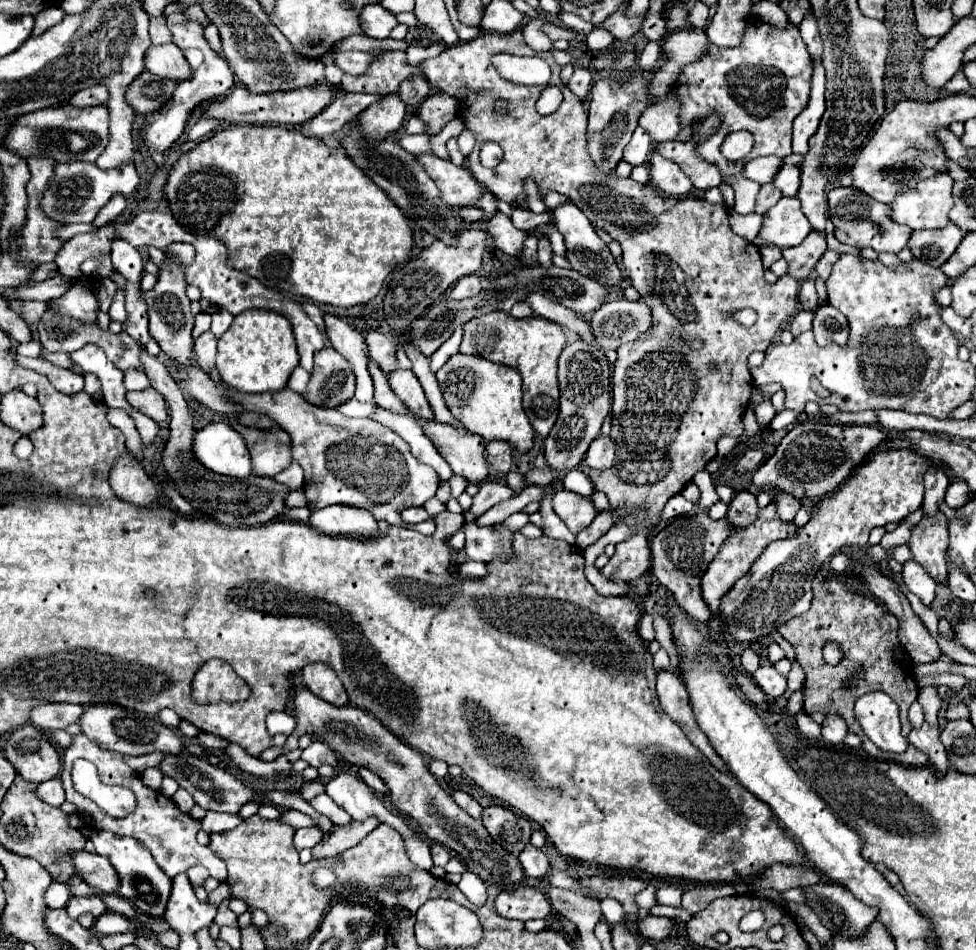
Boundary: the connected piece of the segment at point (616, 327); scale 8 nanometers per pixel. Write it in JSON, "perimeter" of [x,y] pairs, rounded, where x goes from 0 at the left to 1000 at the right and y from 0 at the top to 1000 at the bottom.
{"perimeter":[[[628,315],[608,329],[606,344],[614,365],[632,367],[667,344],[667,329],[657,317]]]}

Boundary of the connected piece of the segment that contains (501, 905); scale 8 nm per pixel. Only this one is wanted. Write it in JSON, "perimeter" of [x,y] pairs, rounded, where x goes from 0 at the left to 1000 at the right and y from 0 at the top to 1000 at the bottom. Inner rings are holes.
{"perimeter":[[[544,934],[511,940],[511,944],[507,946],[507,955],[513,965],[532,967],[532,969],[558,967],[563,963],[569,963],[560,944]]]}

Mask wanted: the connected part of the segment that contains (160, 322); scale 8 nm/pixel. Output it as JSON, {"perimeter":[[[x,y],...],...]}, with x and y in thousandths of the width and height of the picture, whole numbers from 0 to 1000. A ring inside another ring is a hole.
{"perimeter":[[[175,258],[175,271],[171,268],[171,277],[173,281],[165,281],[163,287],[163,296],[159,300],[159,304],[147,308],[151,323],[153,323],[153,351],[155,355],[163,361],[165,369],[171,376],[177,376],[177,380],[185,380],[185,384],[196,384],[196,376],[198,376],[198,355],[196,355],[196,346],[198,346],[198,329],[194,325],[194,315],[190,311],[190,292],[188,292],[188,283],[181,275],[185,275],[188,279],[194,279],[200,271],[198,258]]]}

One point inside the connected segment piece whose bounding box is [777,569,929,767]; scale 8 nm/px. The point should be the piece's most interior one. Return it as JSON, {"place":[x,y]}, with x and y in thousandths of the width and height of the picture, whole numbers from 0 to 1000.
{"place":[895,696]}

